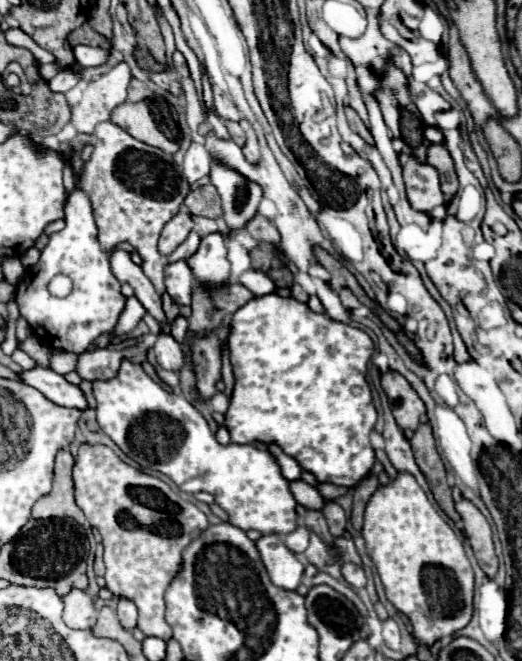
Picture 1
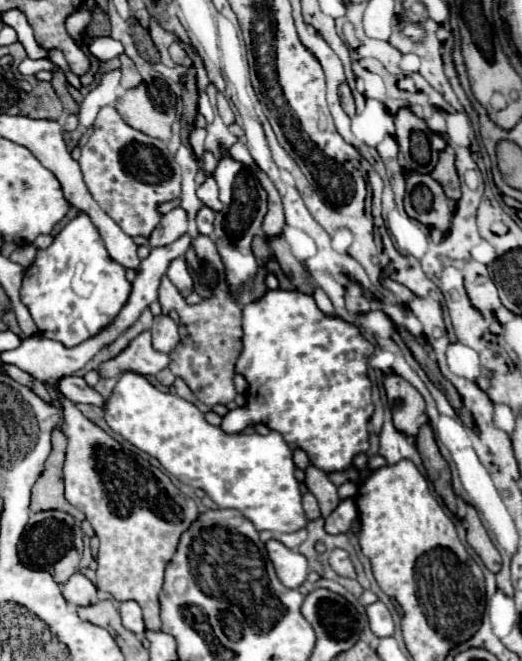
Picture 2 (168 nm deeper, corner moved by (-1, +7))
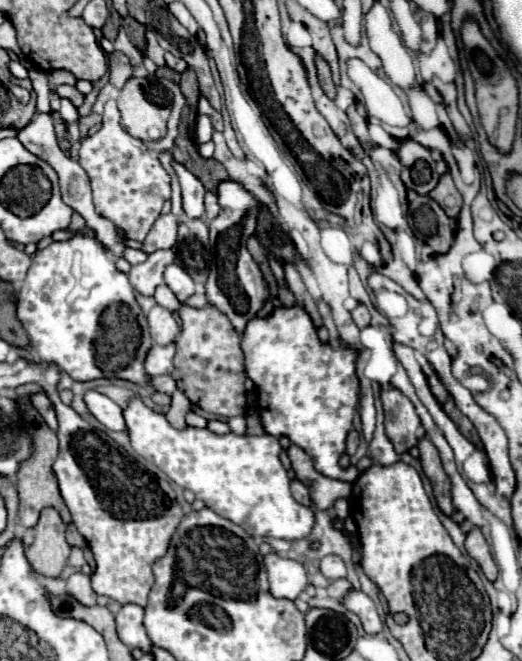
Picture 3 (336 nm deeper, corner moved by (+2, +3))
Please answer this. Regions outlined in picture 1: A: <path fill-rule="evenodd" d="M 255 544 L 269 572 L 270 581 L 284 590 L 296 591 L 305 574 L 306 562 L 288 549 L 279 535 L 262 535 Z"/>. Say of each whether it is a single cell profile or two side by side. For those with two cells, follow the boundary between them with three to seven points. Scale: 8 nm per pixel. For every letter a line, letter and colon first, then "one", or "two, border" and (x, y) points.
A: one

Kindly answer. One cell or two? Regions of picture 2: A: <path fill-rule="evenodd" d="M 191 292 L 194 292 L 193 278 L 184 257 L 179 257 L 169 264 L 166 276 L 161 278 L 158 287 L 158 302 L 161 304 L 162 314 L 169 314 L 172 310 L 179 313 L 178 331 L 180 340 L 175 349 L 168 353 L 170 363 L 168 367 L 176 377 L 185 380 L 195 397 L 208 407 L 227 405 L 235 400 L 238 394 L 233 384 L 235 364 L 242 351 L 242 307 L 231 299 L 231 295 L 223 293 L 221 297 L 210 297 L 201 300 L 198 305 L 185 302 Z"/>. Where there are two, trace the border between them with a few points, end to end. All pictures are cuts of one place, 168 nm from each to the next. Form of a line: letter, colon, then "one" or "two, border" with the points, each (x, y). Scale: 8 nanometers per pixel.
A: two, border (165, 276), (175, 287), (184, 298)

